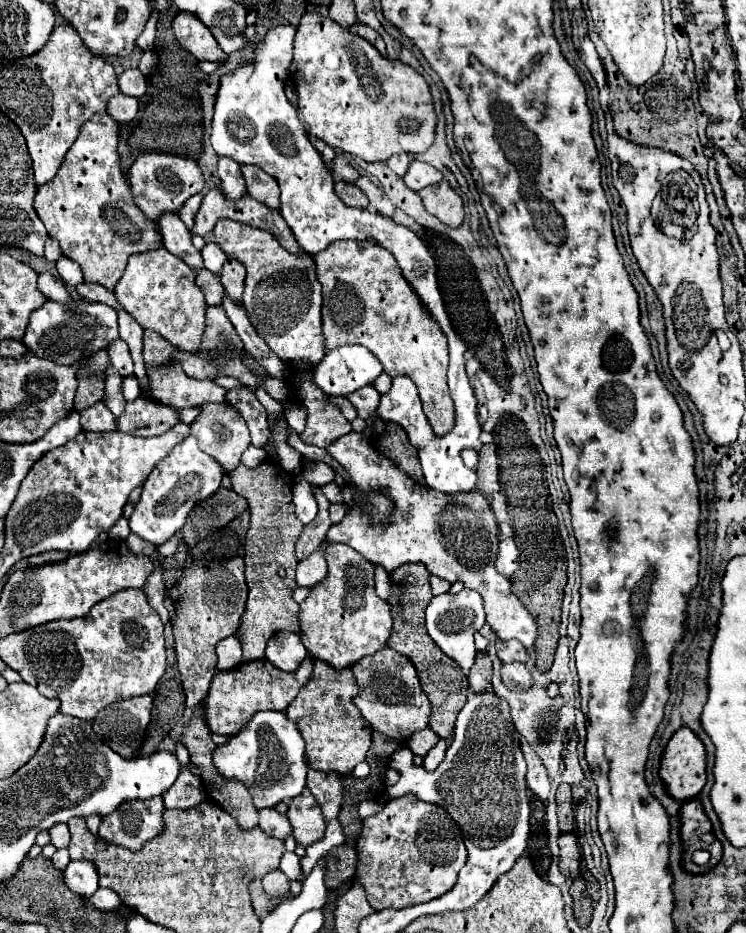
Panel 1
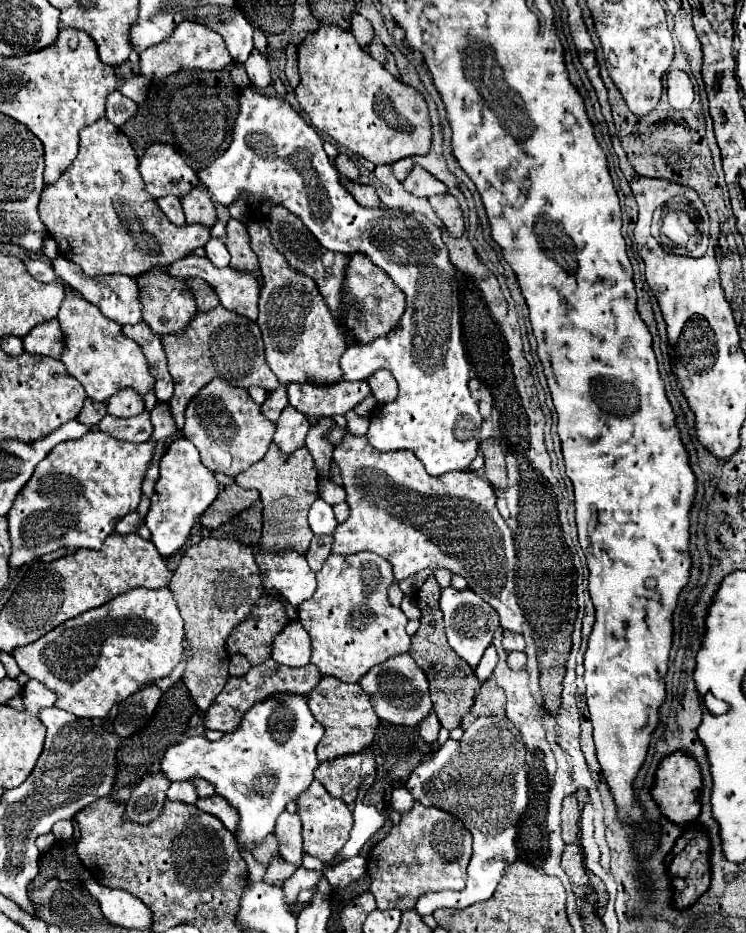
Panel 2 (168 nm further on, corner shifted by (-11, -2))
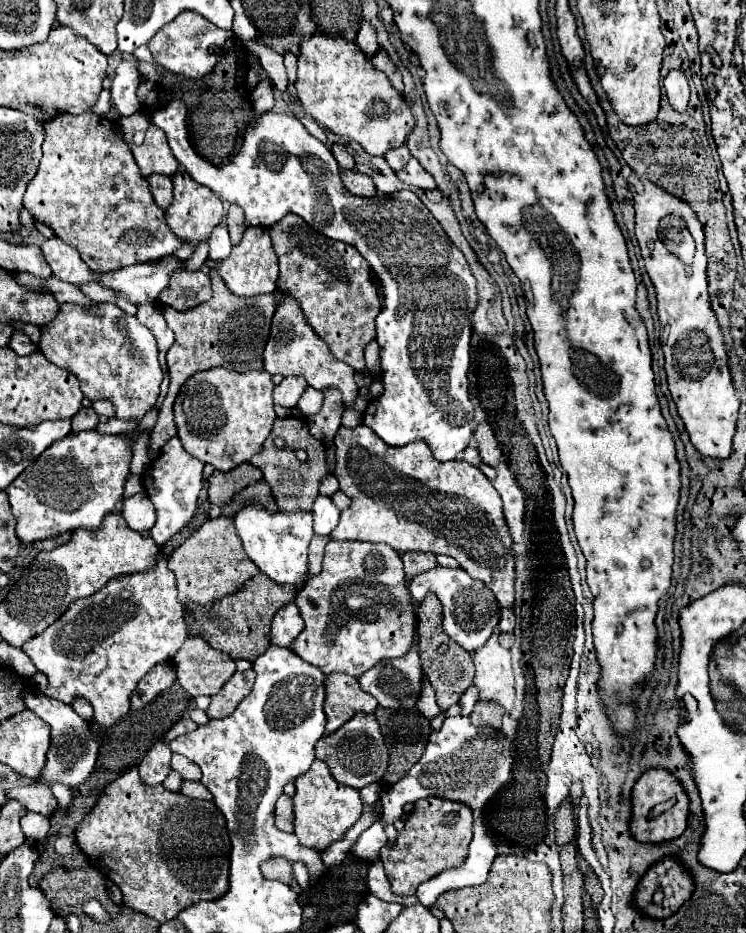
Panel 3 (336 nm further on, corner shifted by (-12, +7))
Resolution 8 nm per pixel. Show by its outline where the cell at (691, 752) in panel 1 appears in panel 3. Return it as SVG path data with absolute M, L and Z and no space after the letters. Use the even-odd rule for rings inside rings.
M647 770L641 774L641 778L633 786L633 794L631 794L629 832L633 838L637 838L641 842L651 842L651 844L657 844L663 840L675 840L687 828L687 814L689 814L689 800L673 774L669 774L667 770ZM669 800L673 800L673 806L651 818L651 810L657 804L669 802Z

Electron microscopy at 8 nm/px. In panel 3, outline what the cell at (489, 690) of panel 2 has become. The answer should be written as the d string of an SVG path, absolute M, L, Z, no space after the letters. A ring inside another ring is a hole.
M477 702L469 720L475 724L475 726L489 726L493 730L499 730L501 728L501 718L503 718L503 708L499 704L493 704L493 702Z

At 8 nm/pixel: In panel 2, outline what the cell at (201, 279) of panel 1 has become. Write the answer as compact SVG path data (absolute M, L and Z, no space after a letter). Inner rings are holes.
M188 279L188 287L196 293L196 303L198 303L198 311L210 311L216 305L220 305L220 299L216 297L216 291L206 283L196 279Z

